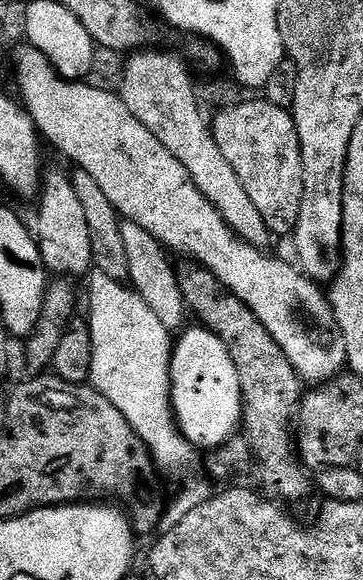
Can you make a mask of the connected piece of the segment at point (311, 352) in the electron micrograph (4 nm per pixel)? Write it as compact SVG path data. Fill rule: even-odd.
M31 44L16 58L16 82L20 85L22 105L29 116L36 121L36 129L60 154L65 154L72 166L85 170L94 176L95 182L102 188L103 194L113 204L121 219L125 222L138 224L138 228L146 228L150 236L154 236L164 245L164 249L173 255L185 254L185 259L198 262L205 266L231 294L238 296L254 316L274 336L278 348L286 352L286 360L295 368L296 375L304 384L323 384L331 382L347 367L346 340L336 323L332 305L327 300L325 291L313 282L307 274L295 265L283 262L280 258L271 258L261 247L252 246L242 241L222 220L218 208L198 192L194 180L190 180L190 172L166 152L162 140L126 108L119 93L99 90L96 86L87 86L84 80L63 78L55 68L35 50Z

